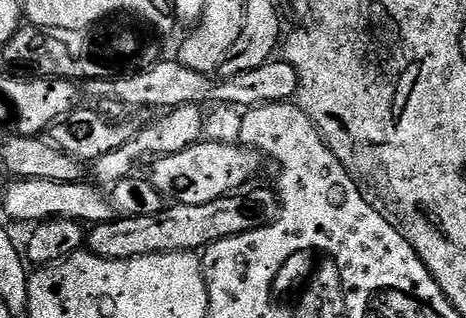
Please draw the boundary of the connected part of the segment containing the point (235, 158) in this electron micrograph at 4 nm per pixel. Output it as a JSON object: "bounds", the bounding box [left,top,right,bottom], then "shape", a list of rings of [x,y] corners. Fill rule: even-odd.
{"bounds":[148,140,264,205],"shape":[[[203,140],[182,153],[159,156],[148,173],[149,183],[165,198],[178,205],[204,205],[235,194],[264,165],[259,152],[241,143]],[[172,198],[172,199],[171,199]]]}

